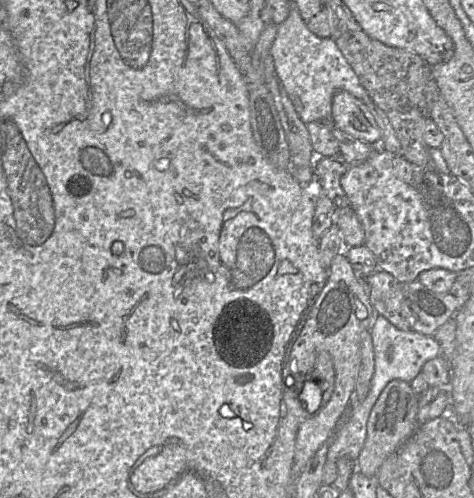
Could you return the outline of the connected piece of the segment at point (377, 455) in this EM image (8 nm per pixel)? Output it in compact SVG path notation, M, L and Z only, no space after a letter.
M392 380L379 395L367 423L367 437L356 461L356 469L368 477L375 477L382 463L402 446L418 429L419 396L403 380Z

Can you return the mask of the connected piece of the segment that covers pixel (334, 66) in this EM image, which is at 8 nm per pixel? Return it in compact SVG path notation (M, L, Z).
M292 6L287 19L277 26L277 34L270 49L274 68L298 116L305 123L330 122L332 99L337 91L347 91L366 101L369 95L335 41L313 34L299 11Z

